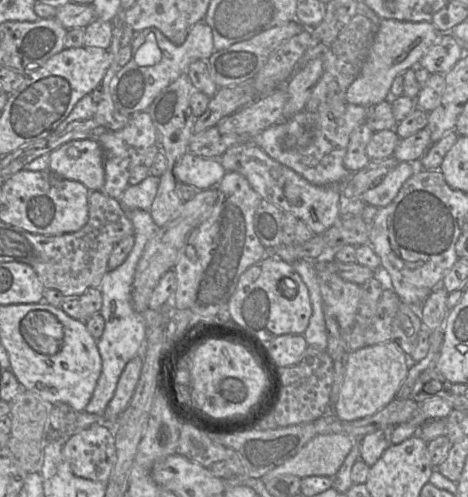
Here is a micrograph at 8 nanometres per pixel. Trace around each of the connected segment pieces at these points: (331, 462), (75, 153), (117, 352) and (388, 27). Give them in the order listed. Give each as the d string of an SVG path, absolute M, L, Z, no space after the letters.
M319 434L309 440L300 451L281 465L267 472L260 479L268 481L276 476L291 474L334 477L354 444L346 434Z
M96 140L68 142L49 154L49 170L65 179L81 182L90 191L101 191L105 183L103 152Z
M134 209L126 211L134 229L134 245L126 260L116 269L108 270L102 277L99 289L103 303L99 313L105 320L103 334L97 340L97 347L102 359L102 370L93 395L85 408L85 412L103 415L107 405L113 398L119 377L126 364L139 355L144 359L144 341L146 339L146 324L144 316L138 313L132 305L132 284L138 261L149 240L158 227L149 211Z
M395 19L381 20L360 75L346 92L347 102L373 108L386 100L391 85L398 75L419 66L420 59L440 38L440 33L430 22L404 22Z

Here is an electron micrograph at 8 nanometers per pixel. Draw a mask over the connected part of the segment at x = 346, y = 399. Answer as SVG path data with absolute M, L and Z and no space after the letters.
M393 341L350 351L346 359L343 382L333 405L333 413L344 421L353 421L377 413L396 398L401 384L407 378L410 363L409 357Z

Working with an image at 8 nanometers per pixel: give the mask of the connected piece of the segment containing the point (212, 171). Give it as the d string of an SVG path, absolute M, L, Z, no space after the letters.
M187 152L174 166L176 179L199 190L215 188L227 171L217 158L204 158Z

